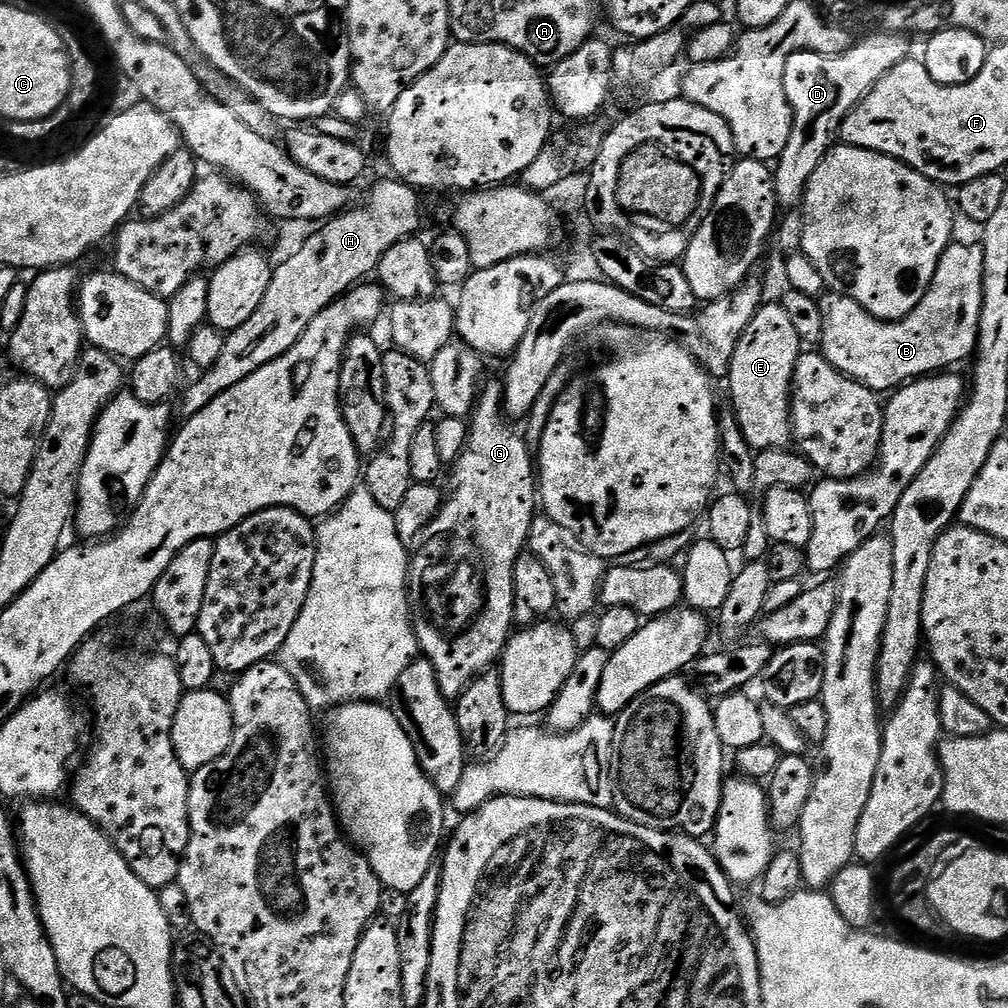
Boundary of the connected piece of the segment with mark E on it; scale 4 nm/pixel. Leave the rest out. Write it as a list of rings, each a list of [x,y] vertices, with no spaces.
[[[761,303],[754,314],[750,326],[738,338],[738,350],[734,350],[734,358],[730,362],[730,370],[726,377],[728,392],[732,395],[731,411],[736,414],[736,421],[753,450],[766,448],[788,448],[793,443],[792,435],[792,379],[796,373],[796,365],[802,355],[802,341],[798,330],[790,323],[783,303]]]

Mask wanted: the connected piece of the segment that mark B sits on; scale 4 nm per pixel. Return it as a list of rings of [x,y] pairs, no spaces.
[[[953,242],[949,244],[948,249],[942,254],[942,258],[938,262],[938,270],[934,274],[934,278],[930,282],[930,286],[926,290],[926,294],[922,298],[922,302],[918,302],[918,306],[906,318],[901,320],[882,320],[874,318],[862,306],[858,306],[858,302],[854,302],[854,298],[846,298],[840,292],[831,290],[825,291],[824,295],[819,297],[820,309],[822,310],[822,338],[818,345],[819,351],[825,356],[833,366],[835,366],[842,374],[846,374],[851,380],[858,381],[862,386],[866,386],[872,392],[877,394],[888,394],[893,390],[926,376],[939,373],[941,370],[948,370],[951,364],[960,364],[964,359],[971,357],[976,350],[976,339],[978,338],[978,330],[980,329],[980,315],[982,314],[982,298],[984,297],[984,250],[979,243],[976,244],[959,244]]]

